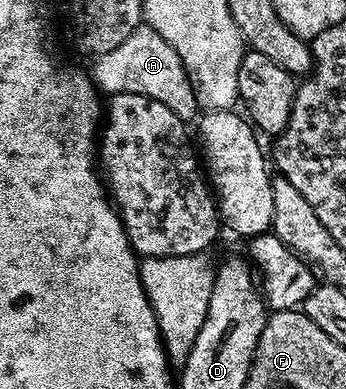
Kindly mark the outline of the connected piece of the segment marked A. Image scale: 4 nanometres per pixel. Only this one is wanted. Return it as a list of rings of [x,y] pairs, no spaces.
[[[147,24],[136,26],[134,32],[114,48],[113,51],[99,55],[95,59],[93,81],[107,95],[136,94],[166,104],[175,115],[185,122],[197,117],[193,87],[176,50]]]

